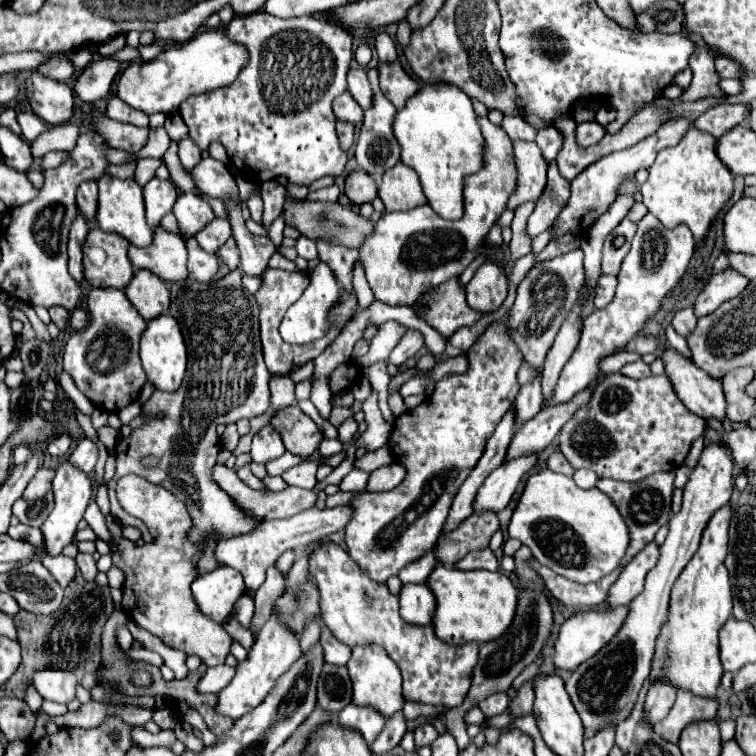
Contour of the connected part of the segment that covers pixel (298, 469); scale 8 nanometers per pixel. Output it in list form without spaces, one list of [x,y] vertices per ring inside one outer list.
[[[306,460],[306,462],[290,468],[288,472],[284,472],[282,478],[284,478],[284,482],[288,486],[298,486],[298,488],[312,490],[314,484],[316,484],[316,470],[318,470],[318,466],[320,466],[318,462]]]

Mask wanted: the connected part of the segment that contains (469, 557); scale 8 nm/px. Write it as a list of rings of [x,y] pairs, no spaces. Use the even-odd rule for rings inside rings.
[[[480,550],[480,552],[466,554],[466,558],[456,562],[454,568],[458,570],[498,570],[498,562],[492,550]]]

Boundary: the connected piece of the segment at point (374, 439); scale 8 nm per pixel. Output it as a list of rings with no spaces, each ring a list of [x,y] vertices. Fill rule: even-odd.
[[[372,392],[372,396],[364,402],[362,412],[364,412],[364,420],[366,420],[366,430],[362,432],[362,436],[358,440],[350,440],[346,442],[346,446],[354,446],[354,448],[364,448],[366,452],[378,450],[382,446],[388,444],[388,434],[392,430],[392,424],[388,424],[378,408],[378,400],[376,400],[376,392]]]

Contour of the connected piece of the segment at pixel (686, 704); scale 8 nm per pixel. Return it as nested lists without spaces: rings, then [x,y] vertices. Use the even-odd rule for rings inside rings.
[[[678,690],[674,706],[670,708],[668,716],[654,726],[654,730],[656,734],[660,734],[660,738],[668,738],[668,742],[678,742],[684,726],[698,720],[714,720],[716,710],[718,698],[700,698],[688,690]]]

